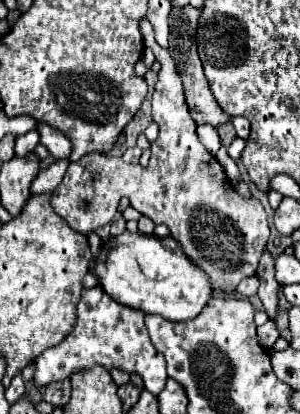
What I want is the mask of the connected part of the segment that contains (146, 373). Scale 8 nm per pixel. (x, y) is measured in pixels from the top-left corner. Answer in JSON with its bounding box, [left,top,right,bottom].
[34,287,168,395]

